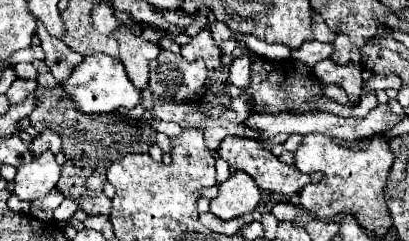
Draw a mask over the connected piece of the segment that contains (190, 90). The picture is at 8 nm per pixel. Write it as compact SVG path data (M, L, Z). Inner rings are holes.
M160 50L158 58L150 62L150 90L156 96L162 98L174 98L174 100L194 100L198 90L204 86L208 78L208 68L202 62L186 62L180 54Z

